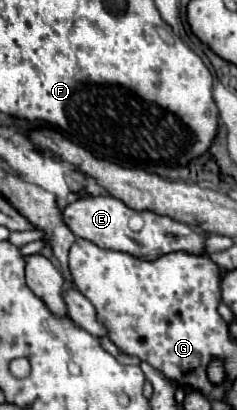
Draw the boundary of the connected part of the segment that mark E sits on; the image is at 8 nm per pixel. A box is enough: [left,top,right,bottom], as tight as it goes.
[64,195,206,261]

